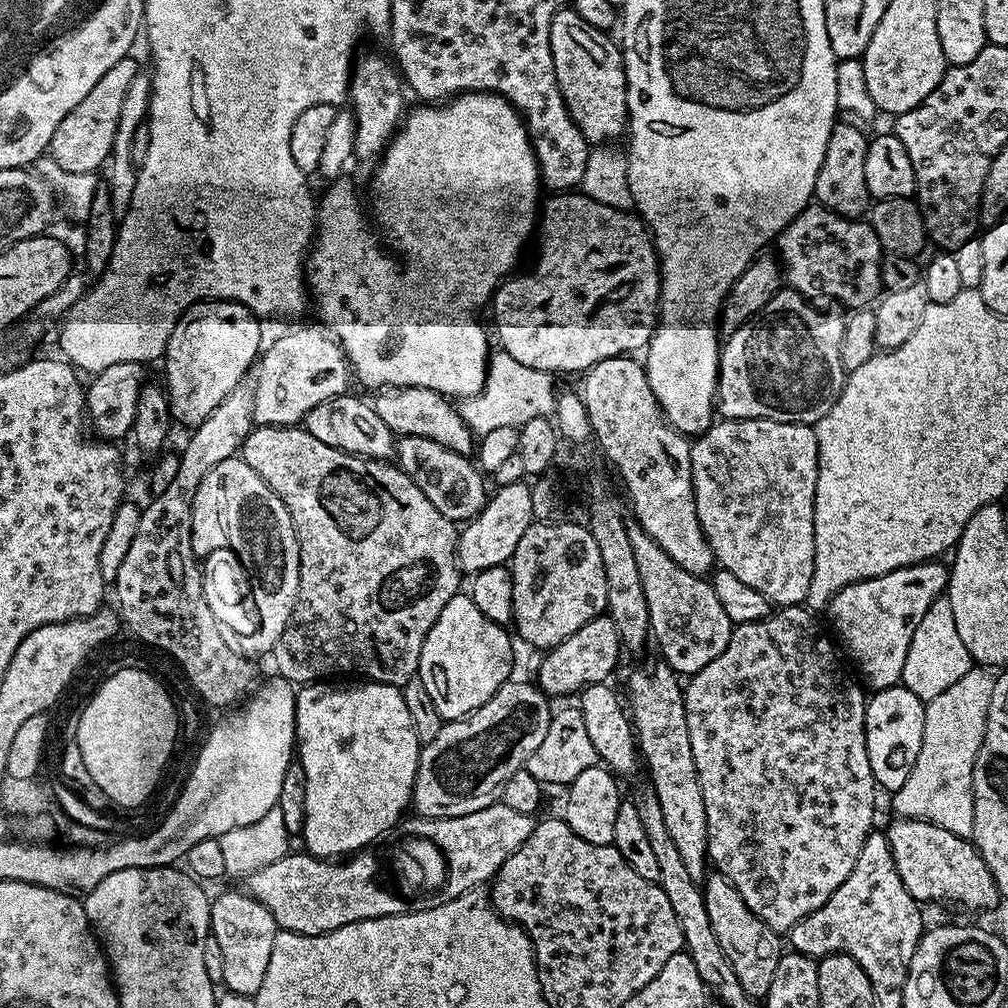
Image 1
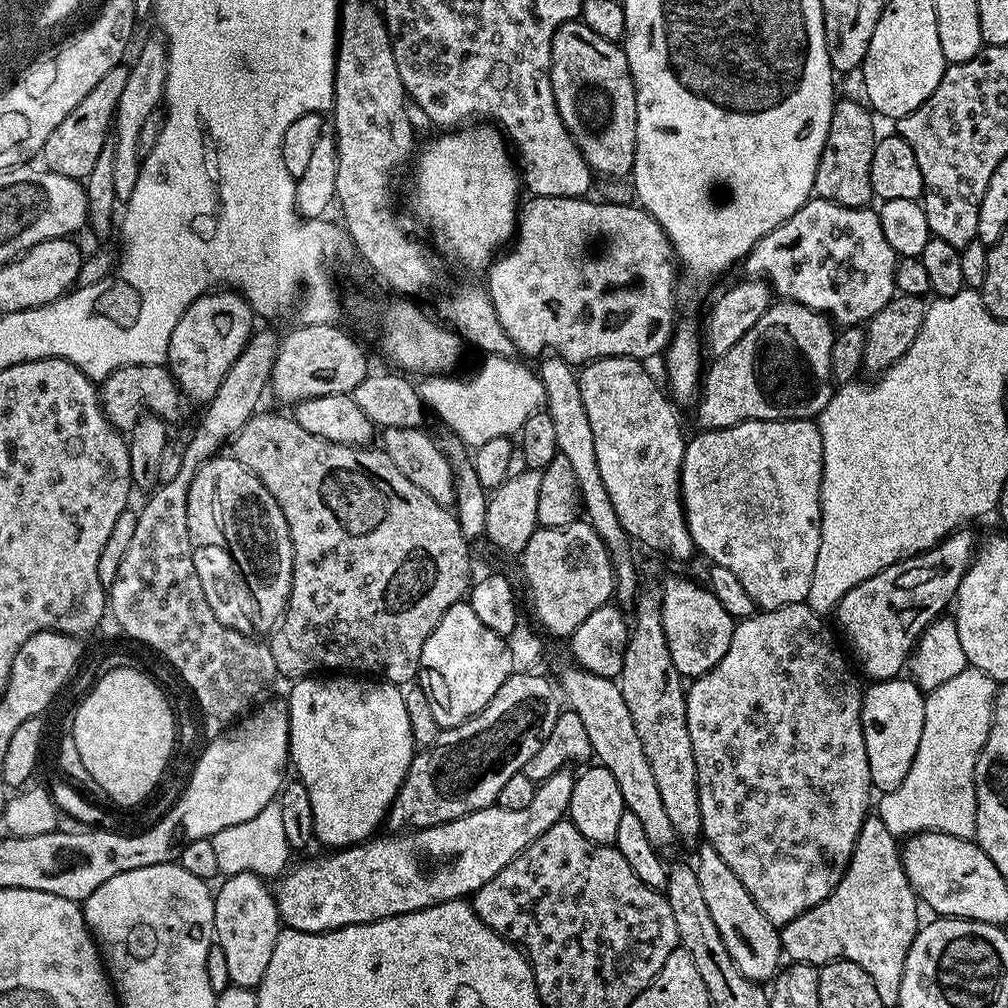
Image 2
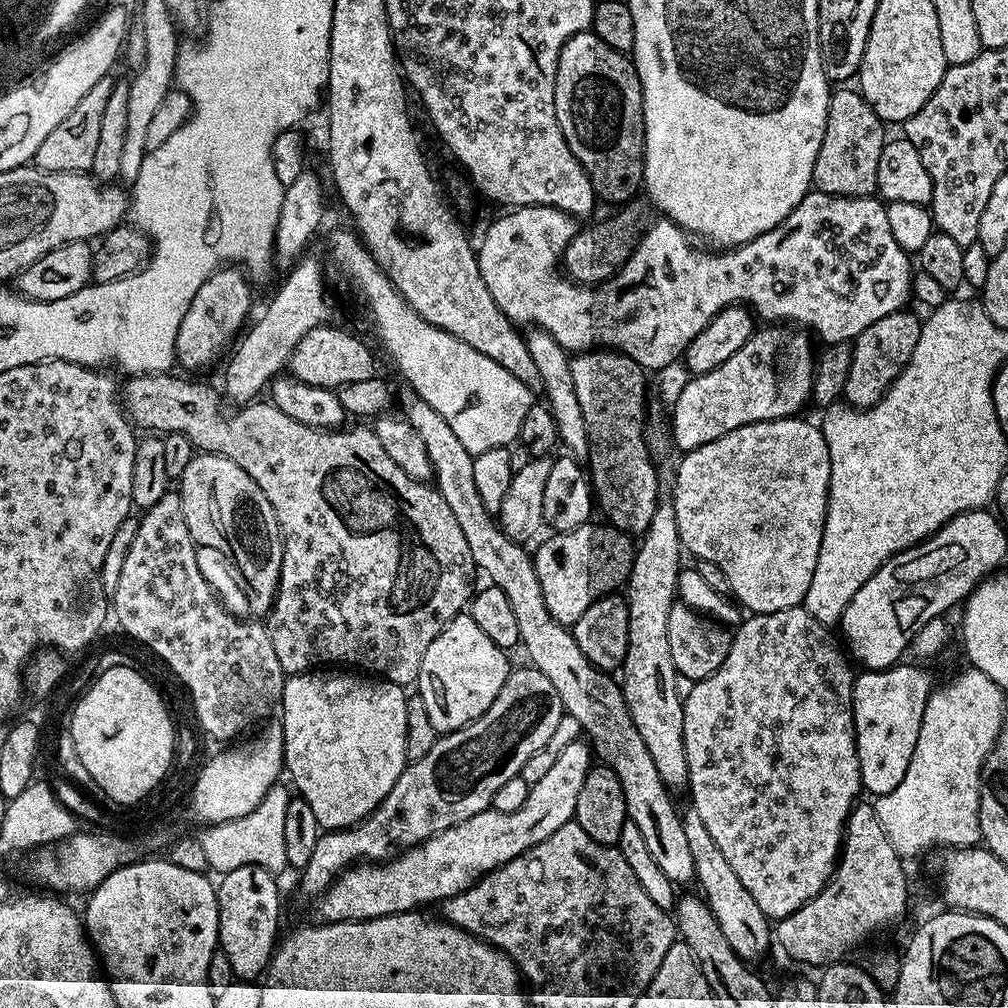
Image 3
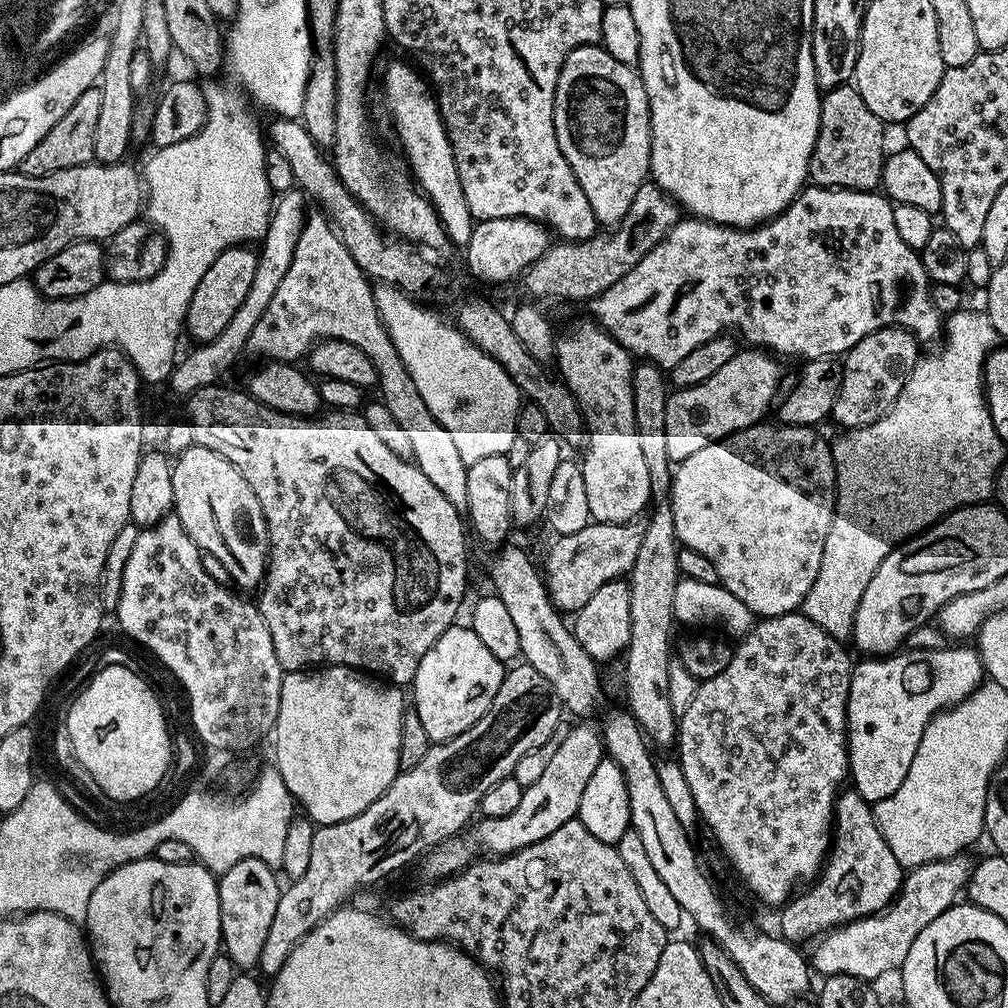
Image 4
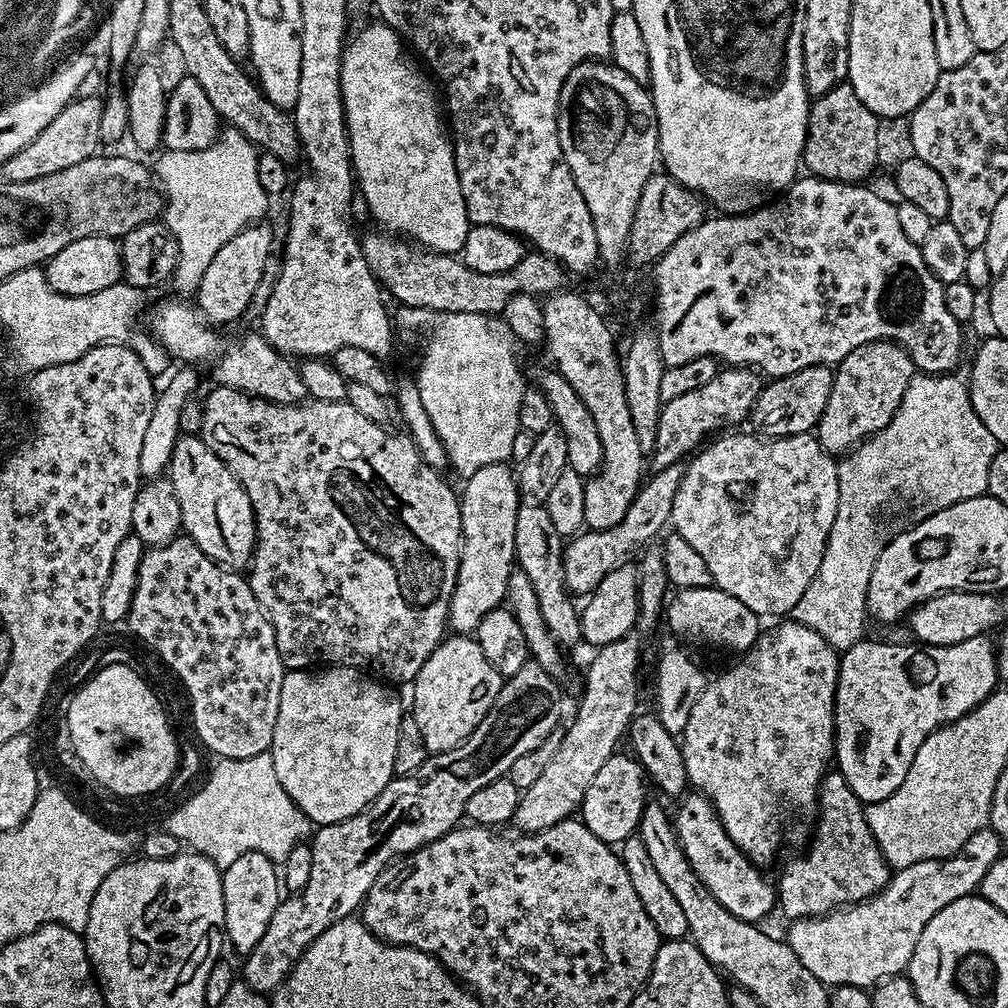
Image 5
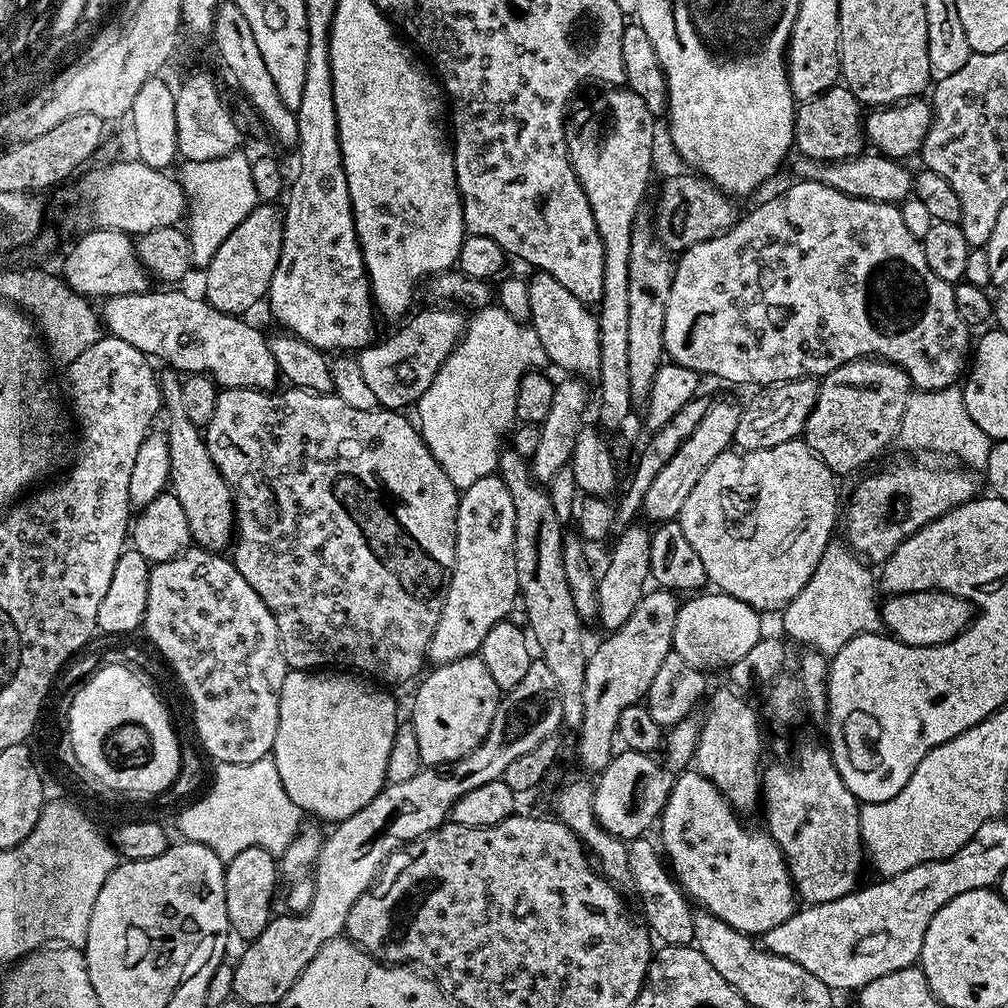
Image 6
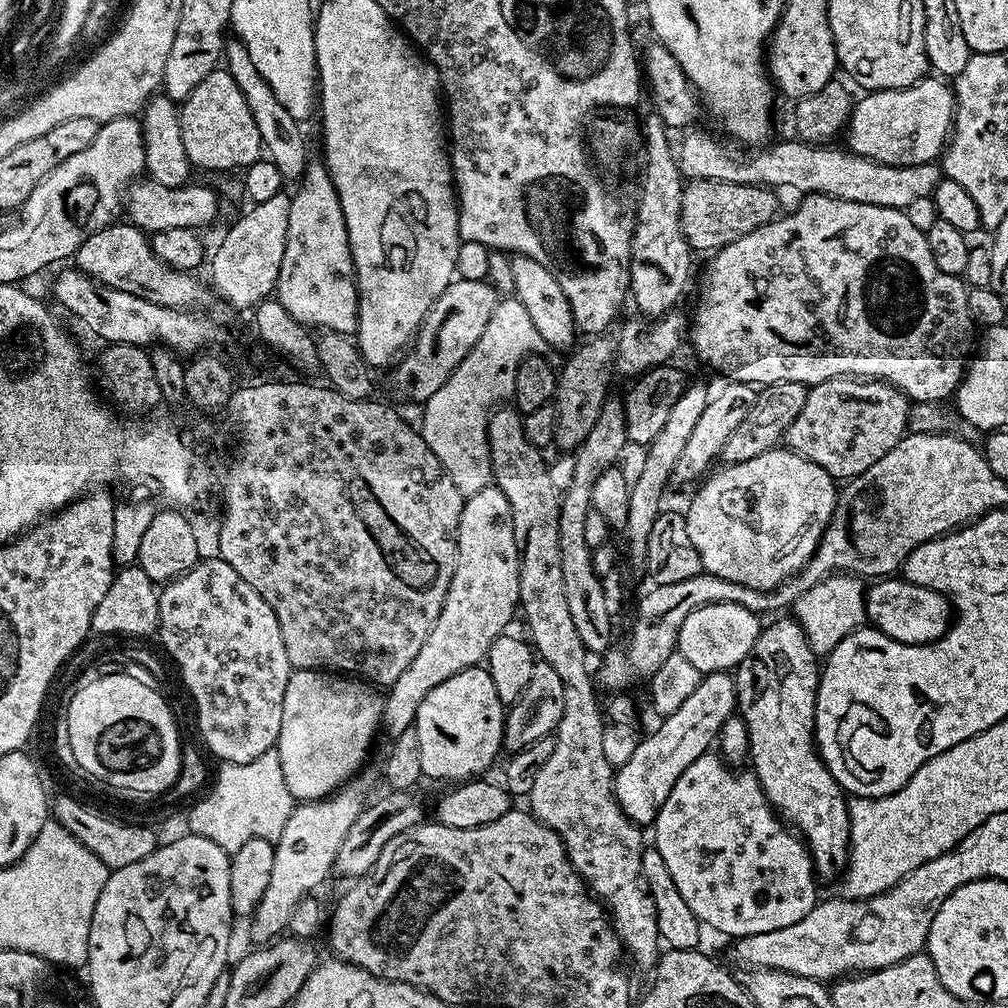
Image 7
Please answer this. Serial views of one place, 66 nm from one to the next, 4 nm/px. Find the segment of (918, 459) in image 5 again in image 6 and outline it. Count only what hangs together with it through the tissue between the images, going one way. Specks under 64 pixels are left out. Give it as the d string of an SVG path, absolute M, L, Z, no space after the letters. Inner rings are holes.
M959 387L943 388L933 392L913 391L908 398L906 414L902 414L902 426L898 444L912 452L941 452L944 456L957 456L959 463L969 470L982 470L990 458L993 441L988 439L970 414L966 414L964 393ZM829 542L814 574L810 574L810 582L782 609L783 635L829 658L836 656L855 636L876 634L882 628L881 605L868 596L869 565L847 543L836 543Z

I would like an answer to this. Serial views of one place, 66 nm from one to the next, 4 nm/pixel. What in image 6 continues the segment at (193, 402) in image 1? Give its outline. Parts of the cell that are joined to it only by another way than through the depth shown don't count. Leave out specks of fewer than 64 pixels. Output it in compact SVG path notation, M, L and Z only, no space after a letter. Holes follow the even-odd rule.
M272 202L257 203L256 208L245 220L238 222L234 230L218 246L214 258L210 258L208 267L203 269L203 299L210 306L227 312L230 316L248 314L256 303L263 301L268 294L270 278L274 278L274 266L278 266L278 258L282 250L282 230L284 217L281 209Z

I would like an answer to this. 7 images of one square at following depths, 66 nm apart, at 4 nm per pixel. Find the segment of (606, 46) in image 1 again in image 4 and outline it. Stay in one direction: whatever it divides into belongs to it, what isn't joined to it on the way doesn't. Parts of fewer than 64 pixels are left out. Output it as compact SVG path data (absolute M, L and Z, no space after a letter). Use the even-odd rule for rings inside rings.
M587 44L570 50L566 62L562 62L562 70L558 74L558 86L554 90L554 134L558 134L558 146L566 162L574 170L574 178L578 178L578 186L582 186L582 194L586 194L586 202L590 202L590 210L594 210L597 225L615 226L622 218L626 218L626 210L630 210L630 206L634 203L634 194L638 194L638 186L645 184L652 171L652 115L646 86L642 82L639 71L631 64L618 62L618 58L610 55L600 44Z

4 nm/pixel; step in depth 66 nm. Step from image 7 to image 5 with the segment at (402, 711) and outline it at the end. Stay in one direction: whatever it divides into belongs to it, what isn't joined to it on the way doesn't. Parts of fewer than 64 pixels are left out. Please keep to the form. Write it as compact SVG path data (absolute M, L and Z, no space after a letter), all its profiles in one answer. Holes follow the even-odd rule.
M507 463L482 466L482 470L474 470L474 474L466 477L463 484L464 492L462 488L458 496L462 537L460 565L448 611L448 628L456 634L472 634L490 610L505 603L510 574L516 564L514 522L522 497L517 473Z

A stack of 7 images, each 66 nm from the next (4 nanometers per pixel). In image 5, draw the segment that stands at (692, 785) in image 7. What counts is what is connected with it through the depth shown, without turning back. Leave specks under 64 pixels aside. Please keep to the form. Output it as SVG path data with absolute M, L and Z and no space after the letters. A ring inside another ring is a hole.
M692 790L679 801L680 809L674 812L676 837L680 839L682 850L698 878L730 914L734 914L740 920L760 922L763 916L768 916L778 904L778 892L772 884L763 876L761 869L751 864L734 846L730 840L730 834L722 826L714 806L699 792Z

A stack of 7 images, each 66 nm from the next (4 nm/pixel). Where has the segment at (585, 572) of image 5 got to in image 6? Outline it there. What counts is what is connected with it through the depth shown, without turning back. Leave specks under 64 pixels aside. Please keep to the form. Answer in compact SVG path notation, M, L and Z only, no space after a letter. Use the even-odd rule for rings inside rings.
M722 400L718 404L709 403L705 407L702 422L694 426L694 434L678 446L674 458L662 466L658 478L654 478L654 483L650 490L646 490L642 516L645 521L652 520L653 525L667 524L675 521L679 517L682 506L686 506L686 498L690 490L694 490L694 485L698 483L698 478L702 478L706 466L718 458L718 454L729 451L733 447L738 430L738 418L740 417L741 405L731 404L728 400Z

